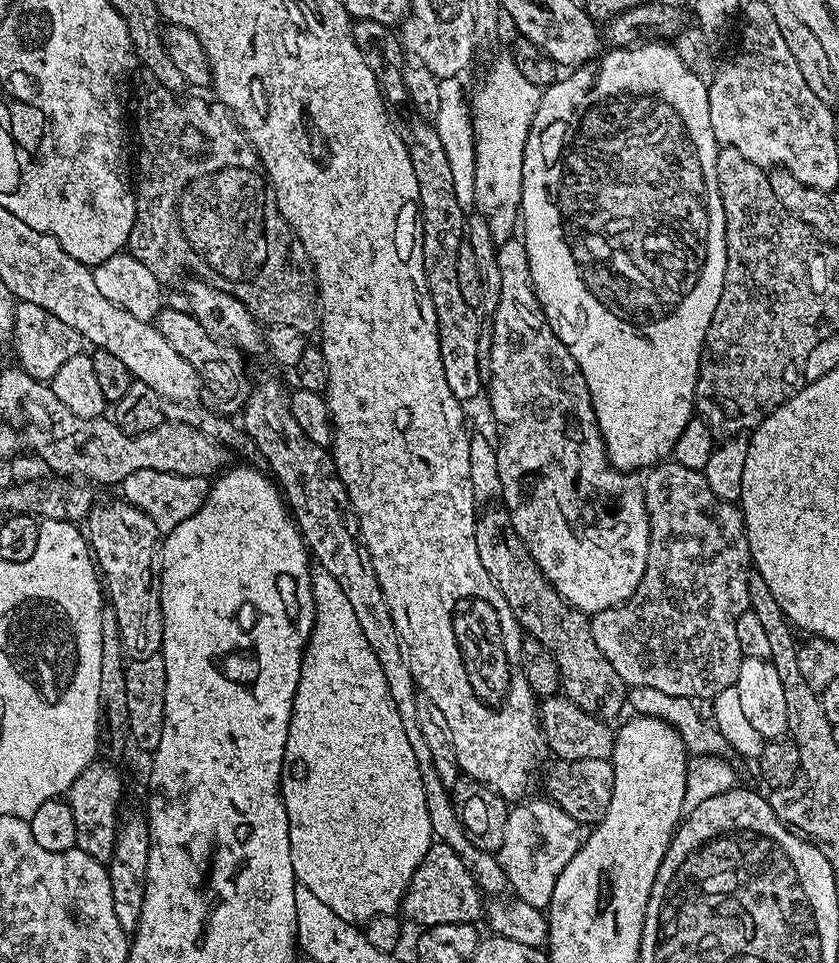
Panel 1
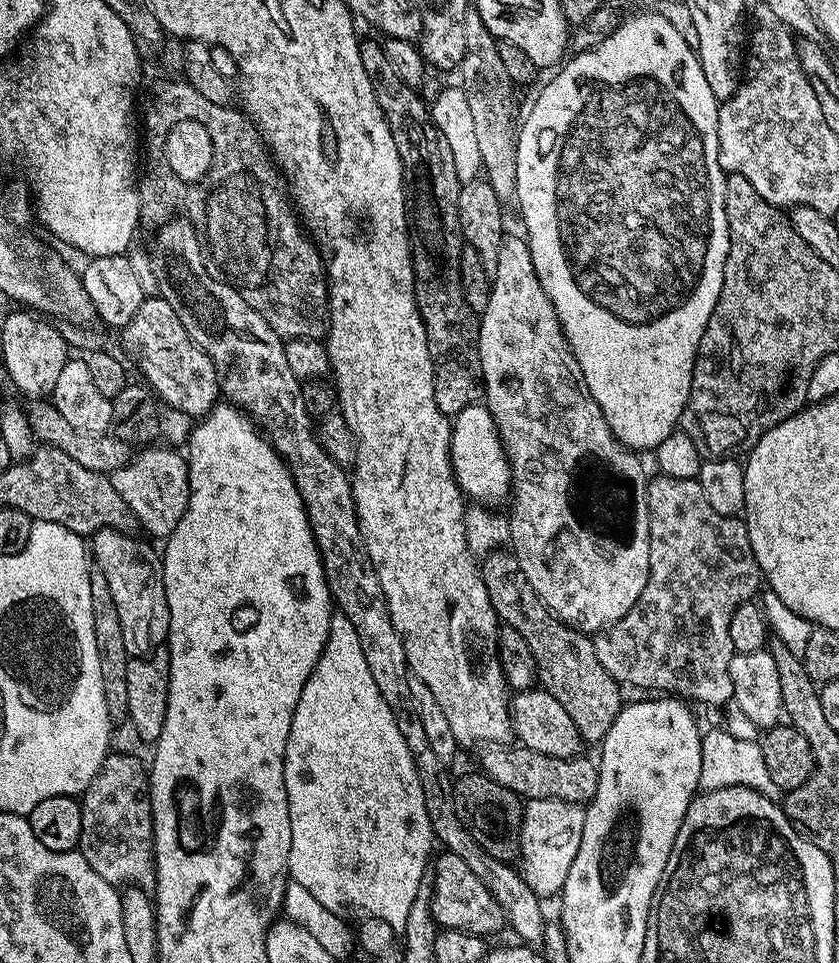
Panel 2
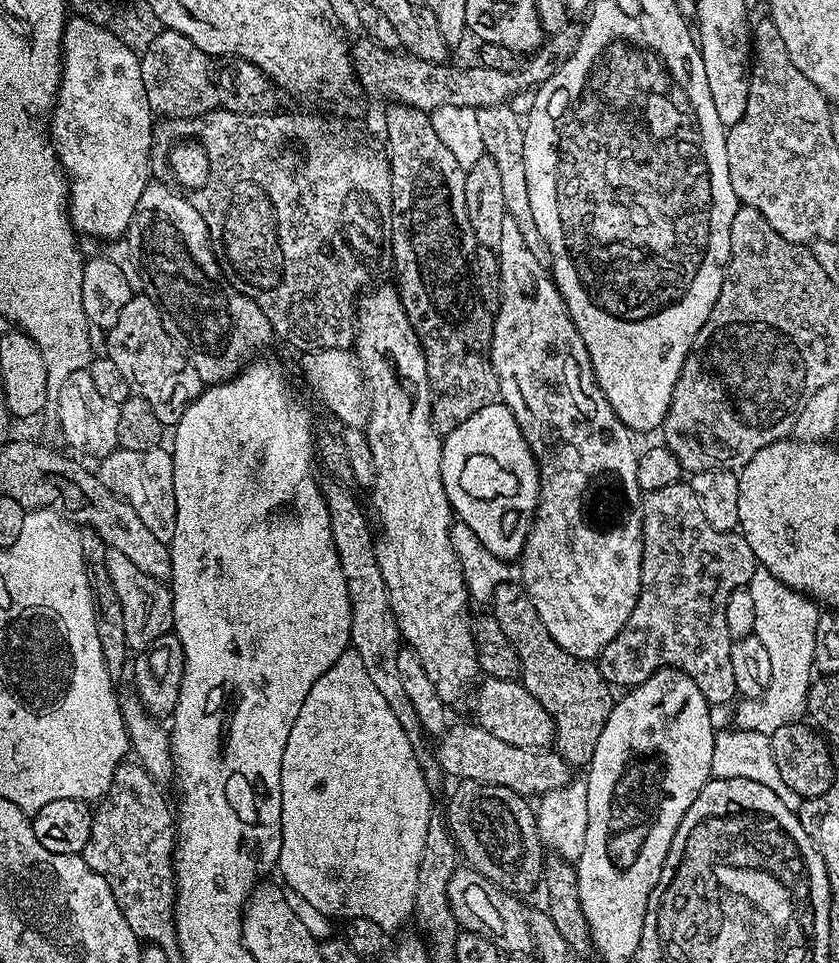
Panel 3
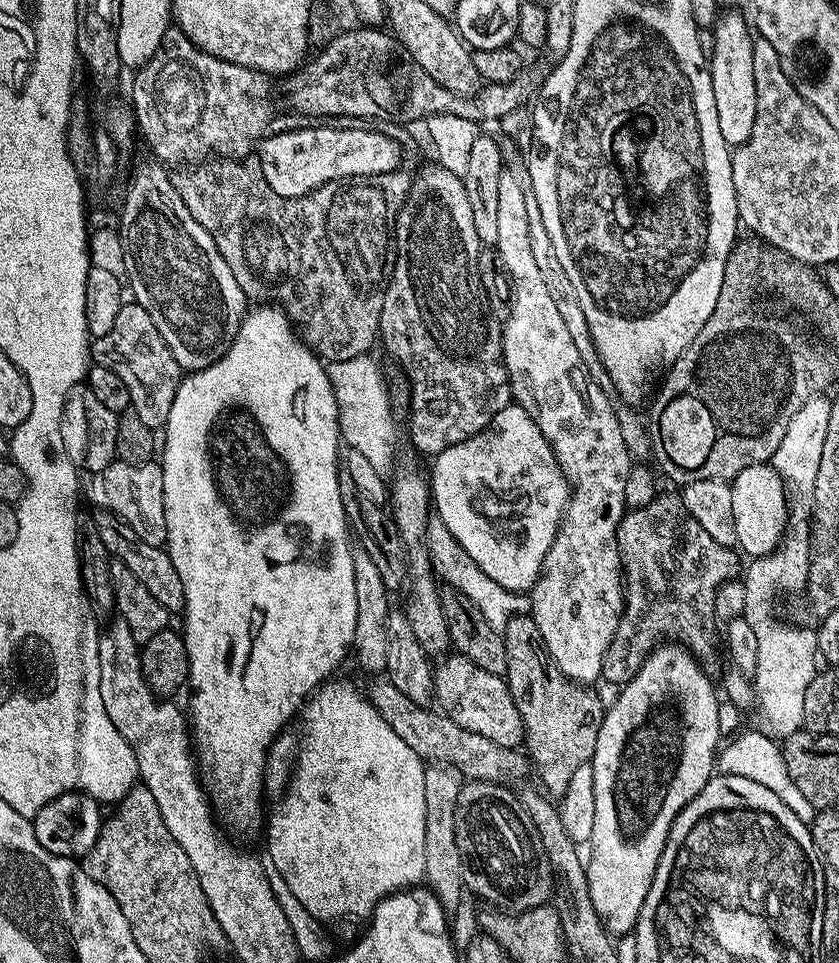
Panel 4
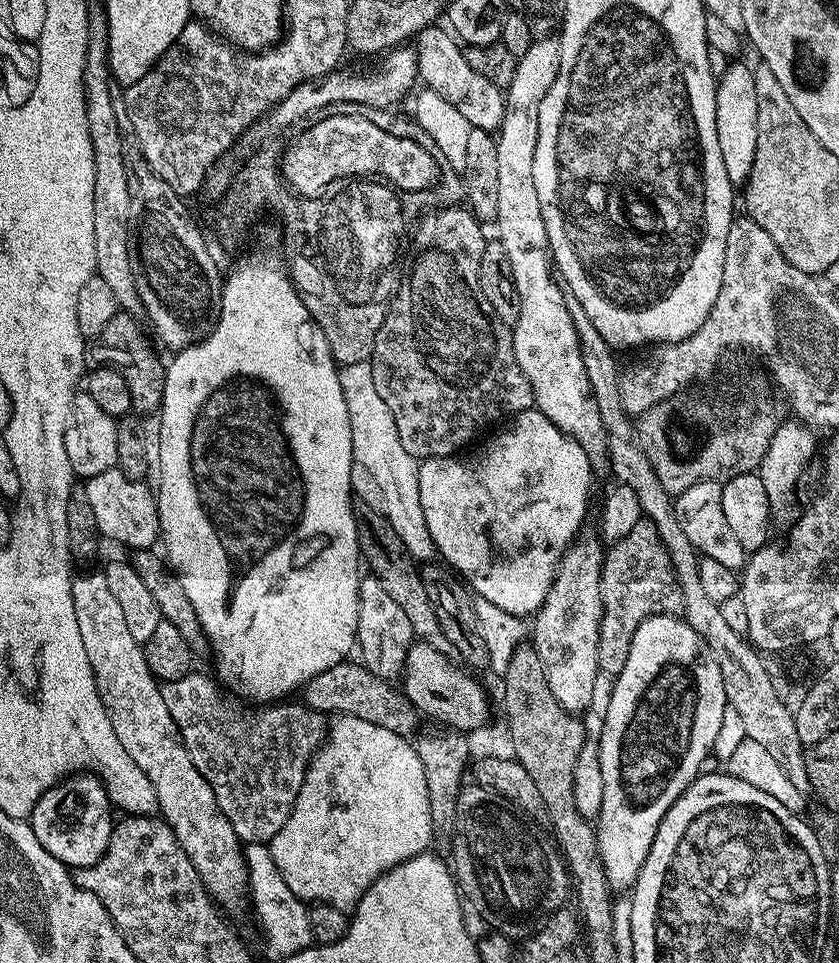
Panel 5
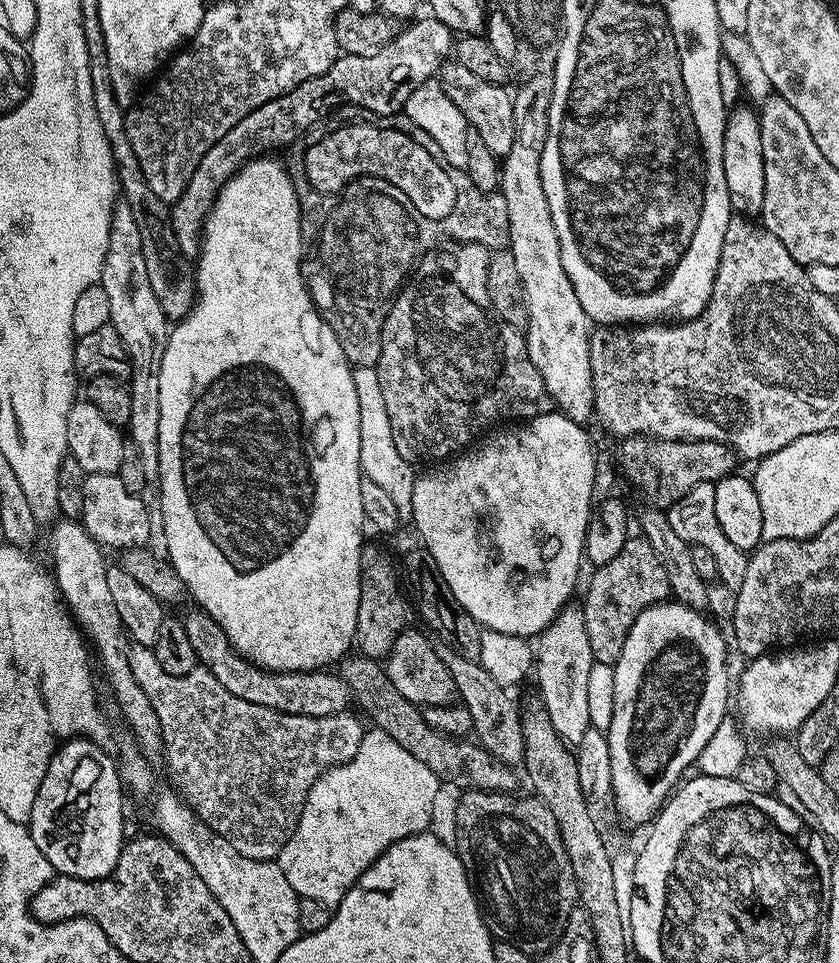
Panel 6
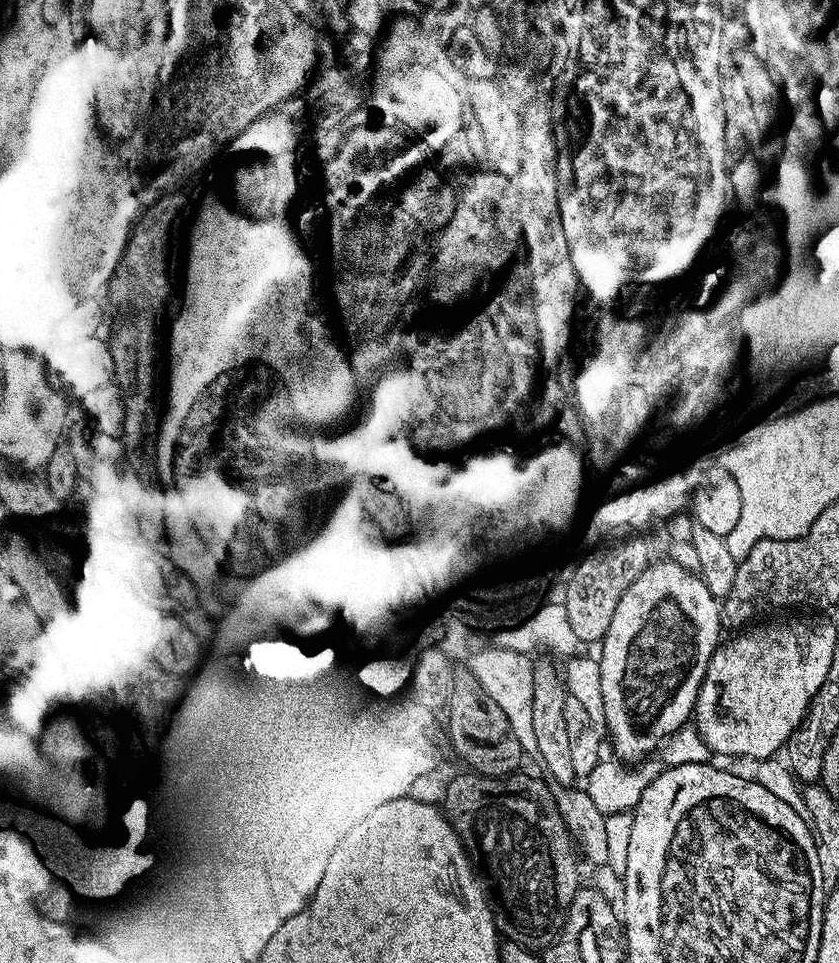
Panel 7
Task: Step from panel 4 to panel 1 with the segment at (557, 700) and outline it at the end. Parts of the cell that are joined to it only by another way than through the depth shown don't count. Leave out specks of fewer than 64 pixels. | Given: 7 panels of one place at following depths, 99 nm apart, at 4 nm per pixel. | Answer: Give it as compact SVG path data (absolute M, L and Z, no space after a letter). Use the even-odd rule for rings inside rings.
M503 506L485 507L476 518L476 541L478 558L482 558L486 574L490 574L492 583L502 590L521 629L552 651L560 671L563 695L602 720L611 721L612 716L625 711L629 687L622 682L622 678L618 678L618 670L610 666L610 658L598 650L591 619L573 604L567 604L542 574L530 550L524 545L524 539L518 530L514 530L512 513Z

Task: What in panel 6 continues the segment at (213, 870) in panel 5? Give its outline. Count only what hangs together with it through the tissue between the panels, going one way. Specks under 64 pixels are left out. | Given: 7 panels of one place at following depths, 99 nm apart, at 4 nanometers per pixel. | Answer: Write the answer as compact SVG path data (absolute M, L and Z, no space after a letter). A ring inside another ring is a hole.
M60 518L57 519L57 524L52 528L52 568L51 571L54 573L54 579L56 581L57 589L62 597L63 603L67 605L70 609L71 615L74 617L75 623L79 625L82 629L83 635L87 637L90 641L91 647L94 649L96 647L96 652L100 655L100 664L104 667L104 672L108 675L108 684L112 687L112 692L116 695L116 700L120 703L120 708L124 711L124 720L128 723L128 728L130 731L136 735L135 743L138 745L141 752L145 754L153 754L152 752L159 753L162 748L162 741L160 738L160 727L158 726L158 718L156 717L156 711L154 710L154 706L150 706L150 698L146 698L146 694L142 690L142 686L138 686L138 682L134 678L134 674L132 673L132 667L130 666L130 662L128 661L128 649L130 647L130 640L129 637L126 635L124 630L124 623L120 621L118 618L118 609L114 607L114 598L110 594L110 585L106 582L106 574L109 570L109 565L107 563L104 564L104 556L102 553L102 548L99 544L96 543L95 538L91 536L84 528L83 523L80 520L69 520L67 518Z

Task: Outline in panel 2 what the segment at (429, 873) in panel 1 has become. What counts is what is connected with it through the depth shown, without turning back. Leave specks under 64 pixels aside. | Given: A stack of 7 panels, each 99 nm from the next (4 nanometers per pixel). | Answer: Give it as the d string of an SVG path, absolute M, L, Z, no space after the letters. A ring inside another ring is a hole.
M447 850L441 853L440 857L435 857L434 871L431 873L432 916L437 925L441 929L453 928L485 938L491 937L491 932L498 931L500 927L503 929L506 924L504 911L498 902L494 902L490 890L482 886L482 881L471 872L466 862L462 862L462 858L458 858L458 854Z

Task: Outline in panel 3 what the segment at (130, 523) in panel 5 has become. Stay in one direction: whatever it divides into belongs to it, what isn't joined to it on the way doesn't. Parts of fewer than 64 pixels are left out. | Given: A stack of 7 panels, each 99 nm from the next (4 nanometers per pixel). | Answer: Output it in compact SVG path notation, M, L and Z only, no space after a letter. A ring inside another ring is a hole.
M157 446L150 450L126 450L117 447L109 456L101 457L96 468L99 480L111 493L134 506L134 514L142 518L146 530L158 538L158 542L171 545L174 538L176 503L174 502L174 462L167 447Z

